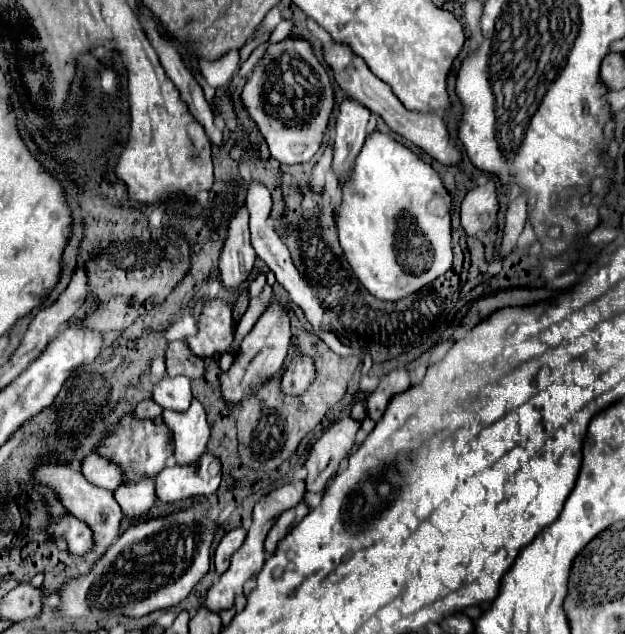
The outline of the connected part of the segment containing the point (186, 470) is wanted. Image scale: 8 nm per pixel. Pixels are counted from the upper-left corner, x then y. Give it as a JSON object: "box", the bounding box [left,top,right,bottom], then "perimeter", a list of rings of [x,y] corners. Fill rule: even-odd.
{"box":[156,452,220,502],"perimeter":[[[206,452],[196,466],[168,466],[156,476],[156,496],[162,502],[176,502],[194,496],[210,496],[220,484],[220,460]]]}

